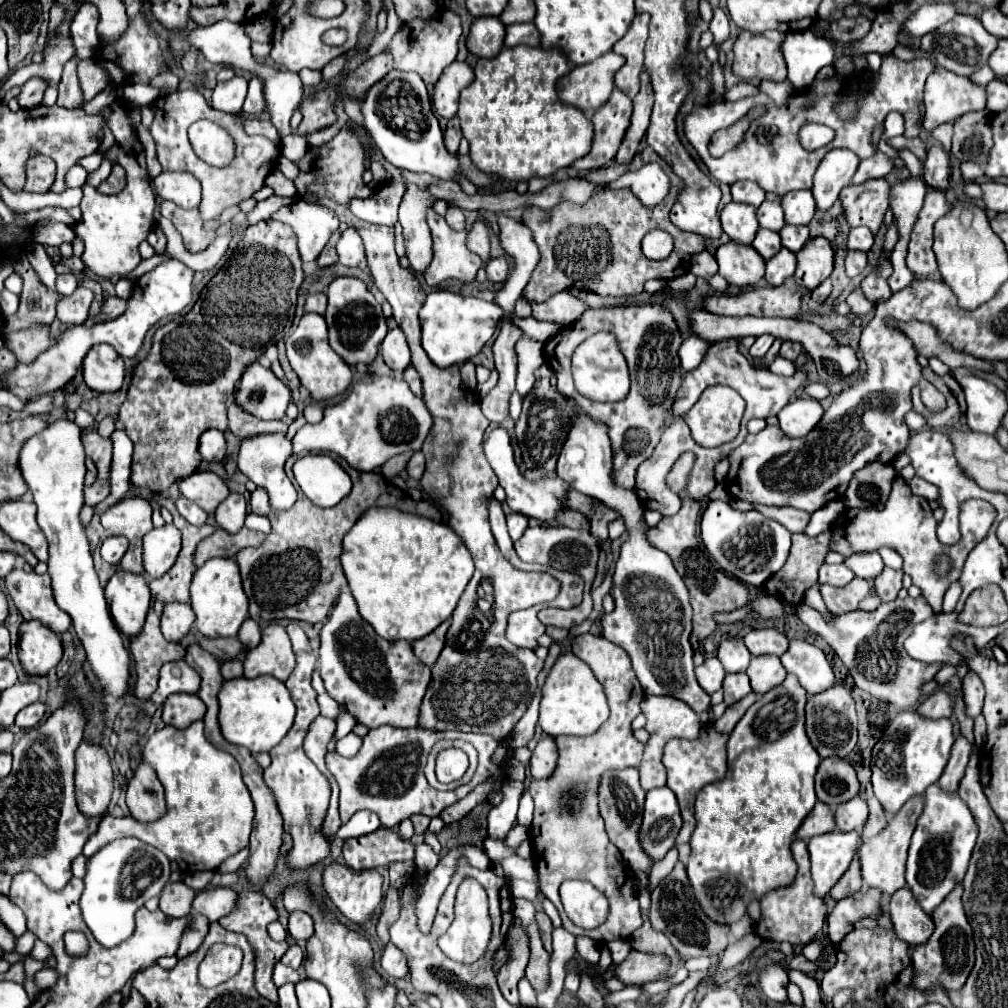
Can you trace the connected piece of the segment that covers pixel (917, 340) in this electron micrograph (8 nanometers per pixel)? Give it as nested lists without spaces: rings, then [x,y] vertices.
[[[910,322],[910,324],[896,324],[896,326],[900,326],[914,340],[914,346],[916,346],[918,354],[928,356],[928,358],[936,356],[938,360],[942,360],[952,370],[960,368],[960,366],[968,366],[968,368],[990,372],[994,368],[992,362],[986,362],[982,358],[974,358],[970,354],[952,350],[952,346],[948,346],[946,342],[940,342],[940,338],[936,338],[936,330],[928,324]]]

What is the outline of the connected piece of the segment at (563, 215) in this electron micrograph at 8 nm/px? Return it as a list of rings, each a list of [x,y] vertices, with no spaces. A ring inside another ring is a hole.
[[[664,168],[671,180],[670,194],[665,198],[662,204],[648,208],[644,206],[628,188],[624,190],[602,190],[600,194],[596,194],[596,198],[590,198],[584,206],[572,206],[572,202],[562,202],[560,206],[554,208],[554,212],[540,210],[530,214],[528,218],[528,226],[532,228],[534,240],[540,248],[540,262],[528,282],[528,286],[522,292],[522,298],[526,298],[528,302],[546,302],[548,298],[552,298],[554,294],[566,290],[566,288],[578,288],[578,290],[590,290],[596,292],[600,296],[614,296],[614,298],[630,298],[630,296],[638,296],[644,290],[644,282],[650,278],[662,278],[662,280],[672,280],[678,276],[688,274],[690,268],[690,258],[698,252],[704,250],[704,240],[696,234],[690,232],[682,232],[680,228],[676,228],[672,224],[668,214],[670,214],[671,207],[677,200],[678,194],[684,188],[682,180],[674,173],[669,173],[668,168]],[[660,228],[666,230],[674,236],[674,250],[666,260],[648,260],[642,250],[640,250],[640,242],[642,236],[646,236],[650,230]]]

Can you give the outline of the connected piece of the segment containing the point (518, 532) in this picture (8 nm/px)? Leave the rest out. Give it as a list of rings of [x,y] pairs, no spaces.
[[[510,512],[506,516],[506,522],[508,522],[508,534],[512,540],[518,540],[528,526],[528,518],[524,514],[518,514],[518,512]]]

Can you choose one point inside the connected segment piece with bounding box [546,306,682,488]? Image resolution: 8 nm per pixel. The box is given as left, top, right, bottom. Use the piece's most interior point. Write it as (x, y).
(648, 337)

